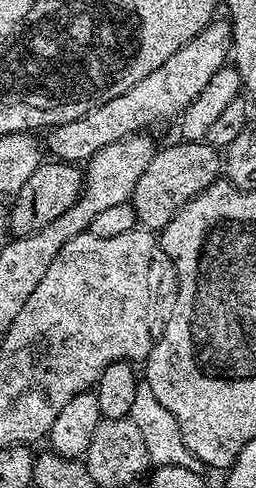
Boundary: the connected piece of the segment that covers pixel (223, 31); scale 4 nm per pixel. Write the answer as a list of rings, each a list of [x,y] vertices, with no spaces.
[[[214,18],[198,35],[191,37],[183,49],[171,53],[171,57],[167,57],[167,61],[163,61],[155,73],[147,73],[139,85],[131,85],[127,93],[119,93],[119,97],[91,109],[91,113],[75,121],[60,123],[52,128],[48,132],[48,154],[50,151],[54,160],[77,165],[88,161],[99,149],[149,129],[145,127],[153,127],[164,119],[176,120],[185,107],[191,105],[199,93],[203,93],[203,85],[215,77],[219,68],[226,66],[232,50],[233,28],[228,18]]]

